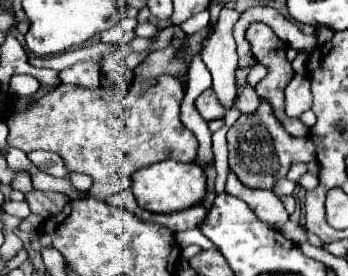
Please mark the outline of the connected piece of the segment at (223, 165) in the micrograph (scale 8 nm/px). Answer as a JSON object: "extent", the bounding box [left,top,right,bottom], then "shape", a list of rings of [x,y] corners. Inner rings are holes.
{"extent":[213,127,227,193],"shape":[[[227,127],[219,129],[213,133],[213,153],[215,153],[215,169],[217,169],[217,181],[215,181],[215,189],[217,193],[225,191],[225,177],[227,177],[227,141],[225,141],[225,133]]]}

